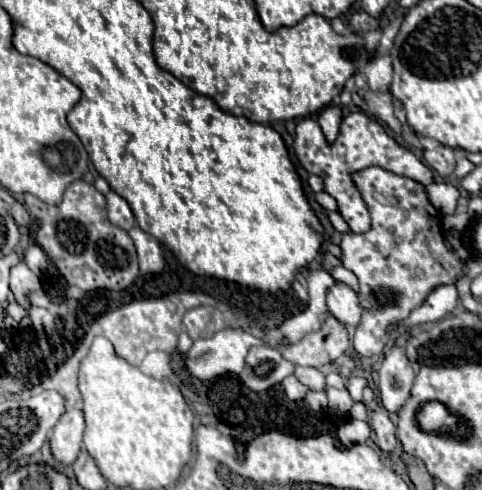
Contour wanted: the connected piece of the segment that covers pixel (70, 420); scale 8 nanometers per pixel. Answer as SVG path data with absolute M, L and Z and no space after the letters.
M79 408L65 412L51 434L51 454L61 464L73 464L83 444L85 420Z

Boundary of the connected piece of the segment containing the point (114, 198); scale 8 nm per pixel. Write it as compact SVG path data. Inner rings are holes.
M113 190L109 194L105 194L107 198L107 214L109 214L109 222L123 228L123 230L131 230L135 226L135 218L133 212L127 204L127 200L123 200L119 194L115 194Z

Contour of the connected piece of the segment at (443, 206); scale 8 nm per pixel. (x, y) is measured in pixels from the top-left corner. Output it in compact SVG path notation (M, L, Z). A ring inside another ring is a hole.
M435 180L425 186L425 192L429 194L429 202L441 212L441 214L453 214L457 208L457 198L459 198L459 188L451 182Z

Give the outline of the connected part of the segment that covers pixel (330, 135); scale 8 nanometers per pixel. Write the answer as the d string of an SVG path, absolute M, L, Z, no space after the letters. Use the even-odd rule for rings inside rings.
M327 106L321 114L319 114L319 124L321 124L321 130L327 138L329 144L335 142L337 134L339 134L339 124L341 124L341 110L335 108L335 106Z

